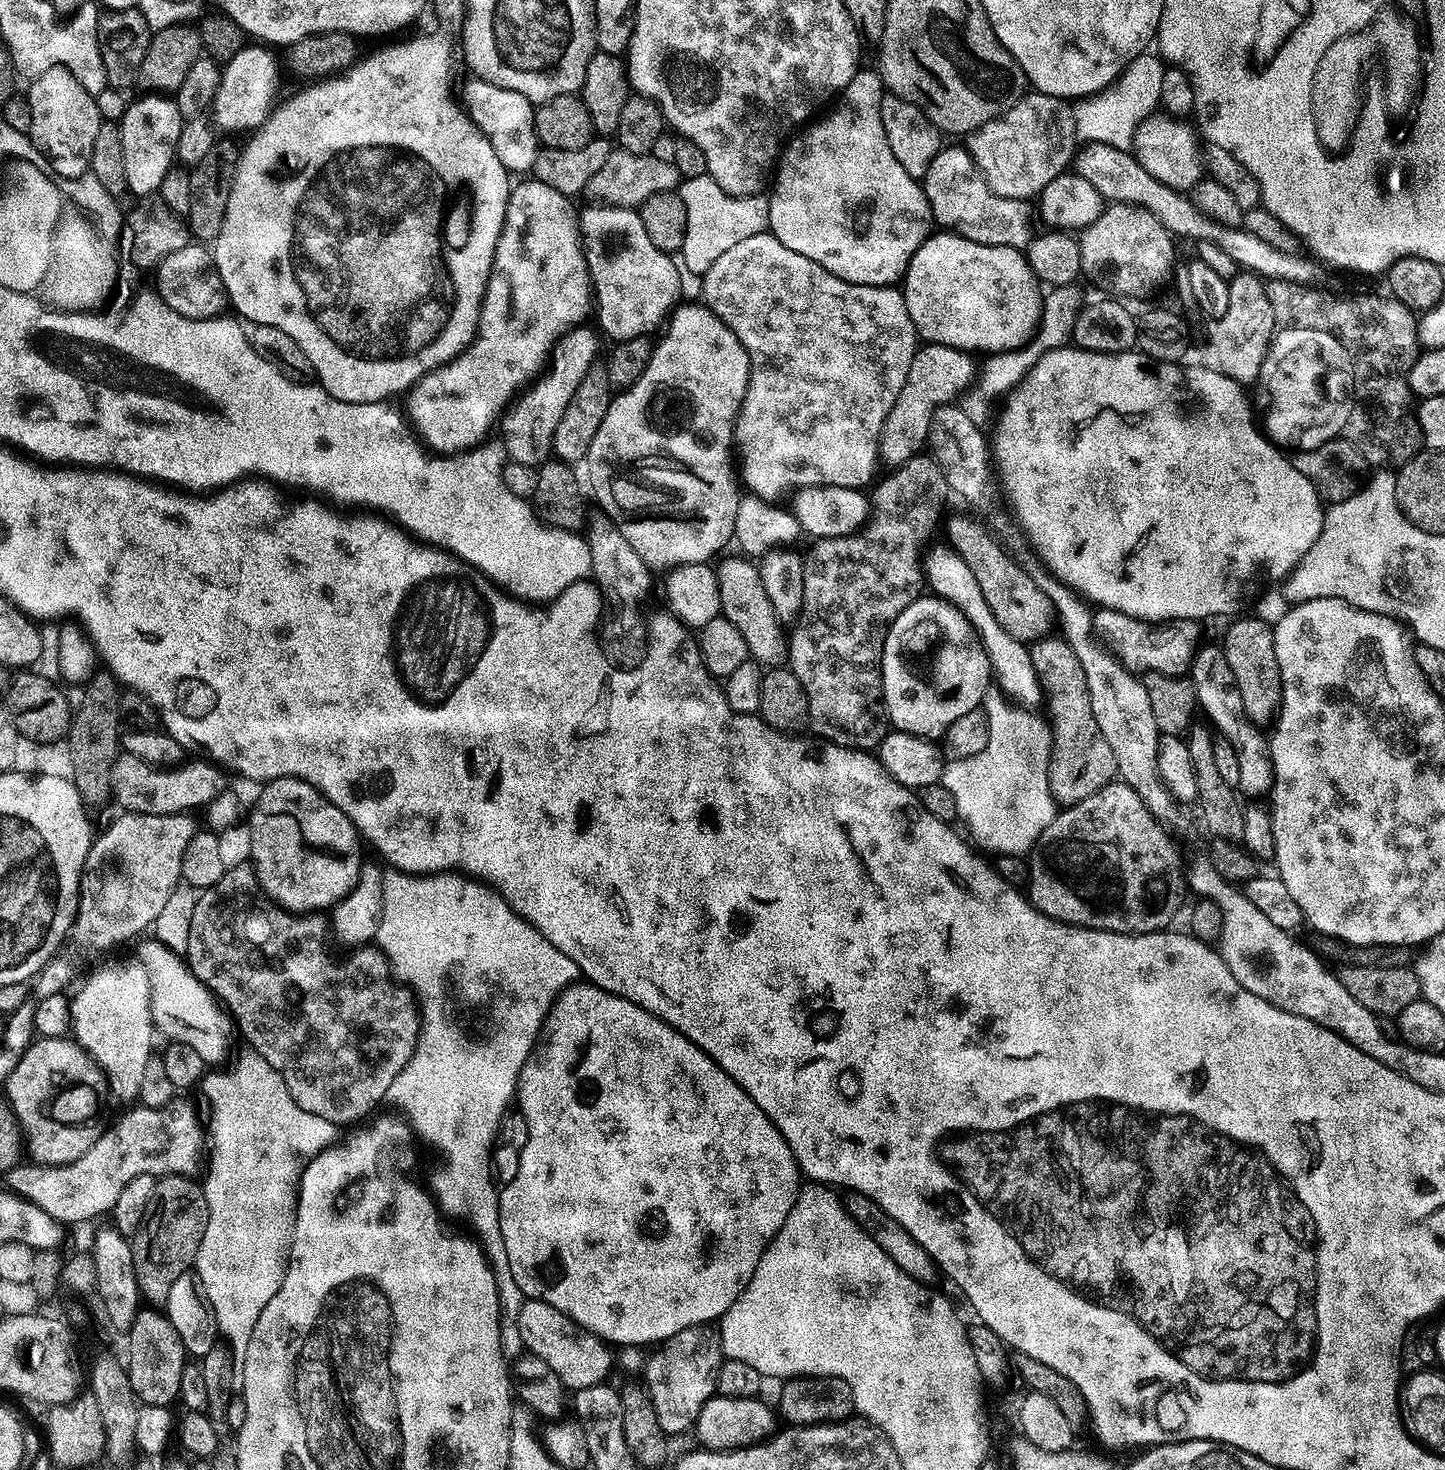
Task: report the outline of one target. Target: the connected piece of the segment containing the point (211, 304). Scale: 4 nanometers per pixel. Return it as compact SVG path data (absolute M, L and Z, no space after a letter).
M190 242L182 246L182 250L174 250L154 269L156 284L154 290L170 306L170 310L178 310L185 320L215 320L225 315L224 307L229 307L228 291L222 282L222 274L218 274L216 257L208 252L203 243Z

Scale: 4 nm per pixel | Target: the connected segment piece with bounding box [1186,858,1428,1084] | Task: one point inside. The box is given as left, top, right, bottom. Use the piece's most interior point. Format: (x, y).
(1264, 958)

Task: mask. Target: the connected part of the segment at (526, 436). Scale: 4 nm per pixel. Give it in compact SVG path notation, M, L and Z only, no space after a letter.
M581 326L569 332L556 345L546 373L505 411L498 428L499 431L504 431L502 443L505 453L511 459L537 466L548 463L553 455L554 430L558 430L558 422L562 422L562 414L566 414L566 406L570 406L570 398L574 398L578 382L582 382L593 364L597 363L596 351L599 350L600 344L596 341L597 333L593 332L588 326Z

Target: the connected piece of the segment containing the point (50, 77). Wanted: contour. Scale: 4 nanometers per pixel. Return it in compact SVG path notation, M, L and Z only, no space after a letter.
M51 68L35 77L26 91L30 106L30 130L33 146L48 159L52 169L67 180L78 178L92 167L94 138L102 123L96 97L92 96L74 74L65 68Z

